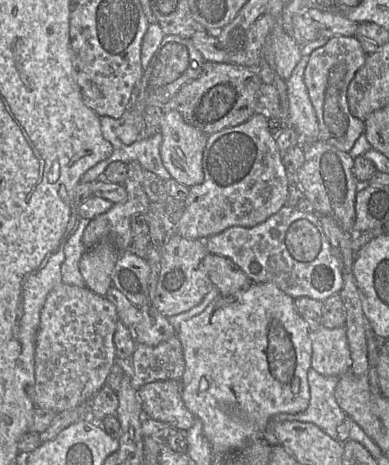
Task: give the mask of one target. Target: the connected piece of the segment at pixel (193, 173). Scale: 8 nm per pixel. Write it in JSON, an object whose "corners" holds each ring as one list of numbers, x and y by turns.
{"corners":[[163,108,160,134,162,135,161,160,171,178,188,188,203,183,202,160,209,135,187,124,178,111,166,108]]}

